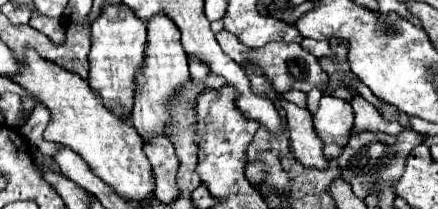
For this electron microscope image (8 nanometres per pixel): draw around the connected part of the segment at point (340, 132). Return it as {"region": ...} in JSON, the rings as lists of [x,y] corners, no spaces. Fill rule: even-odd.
{"region":[[[323,95],[319,103],[319,111],[313,115],[315,131],[325,143],[341,143],[347,145],[353,131],[353,107],[349,101]]]}

